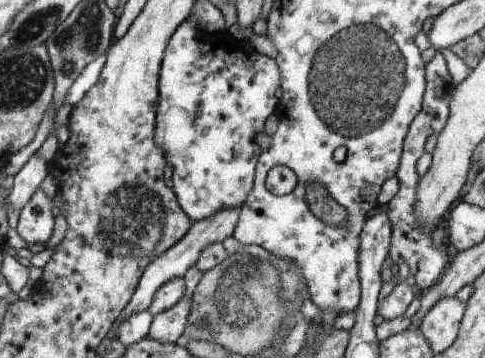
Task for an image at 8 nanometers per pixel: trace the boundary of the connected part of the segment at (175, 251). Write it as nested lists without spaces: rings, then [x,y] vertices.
[[[233,207],[233,209],[219,211],[219,213],[215,213],[215,215],[209,217],[209,219],[193,222],[190,231],[182,241],[179,241],[177,245],[171,247],[171,250],[165,251],[165,253],[155,259],[154,262],[148,263],[146,270],[143,271],[144,275],[140,280],[138,290],[133,300],[123,309],[123,313],[121,313],[119,319],[113,323],[109,335],[107,335],[105,339],[111,340],[112,338],[117,338],[117,327],[119,327],[119,323],[121,323],[123,319],[129,319],[129,317],[135,315],[135,313],[148,312],[155,295],[157,295],[157,291],[159,291],[165,283],[169,283],[169,281],[173,281],[173,279],[177,279],[177,277],[184,277],[185,273],[187,273],[193,265],[198,265],[201,260],[201,255],[203,255],[203,251],[205,251],[205,247],[211,247],[211,245],[215,245],[215,243],[222,243],[227,237],[234,236],[235,229],[238,227],[241,211],[241,208]]]

